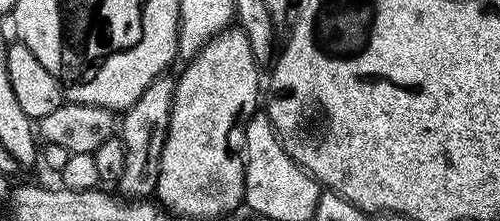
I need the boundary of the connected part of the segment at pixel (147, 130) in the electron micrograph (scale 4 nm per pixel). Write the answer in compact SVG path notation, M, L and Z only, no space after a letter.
M151 86L133 104L120 120L120 139L126 145L126 169L120 181L121 195L126 198L150 198L155 195L162 145L169 126L170 107L173 106L174 88Z

